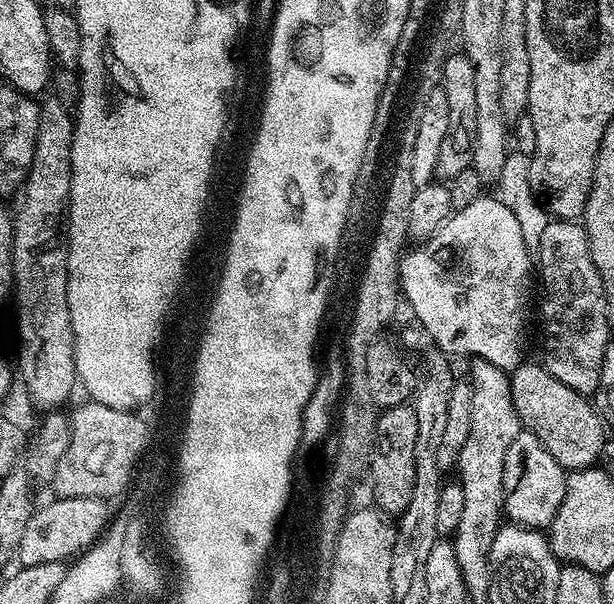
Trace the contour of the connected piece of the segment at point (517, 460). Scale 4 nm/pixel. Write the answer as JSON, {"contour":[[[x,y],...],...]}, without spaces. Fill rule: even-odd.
{"contour":[[[520,430],[519,436],[509,445],[509,453],[505,457],[505,515],[512,523],[522,523],[525,527],[536,529],[550,528],[553,517],[557,517],[557,509],[561,509],[561,501],[567,496],[568,472],[564,470],[546,449],[545,445],[531,431]]]}

